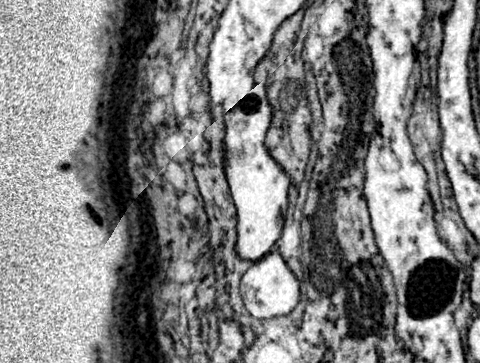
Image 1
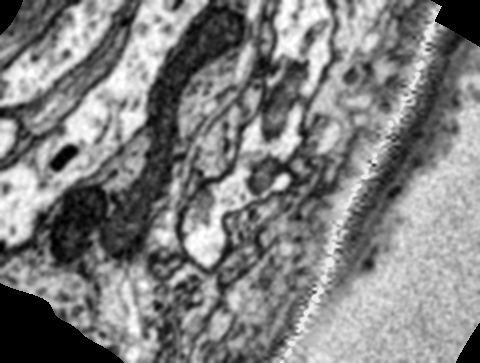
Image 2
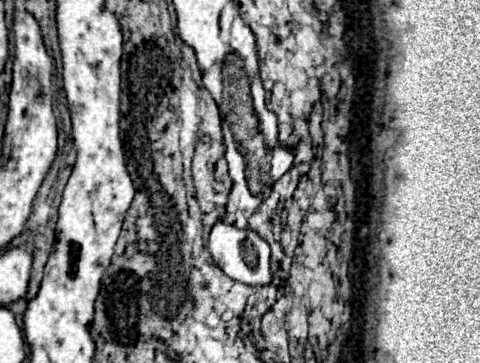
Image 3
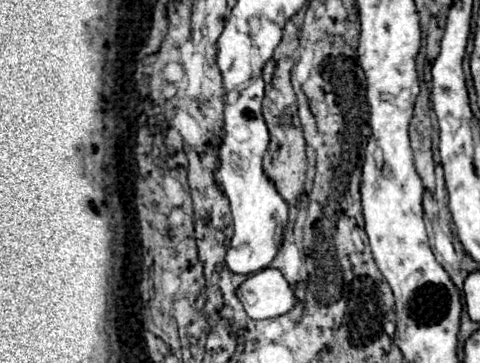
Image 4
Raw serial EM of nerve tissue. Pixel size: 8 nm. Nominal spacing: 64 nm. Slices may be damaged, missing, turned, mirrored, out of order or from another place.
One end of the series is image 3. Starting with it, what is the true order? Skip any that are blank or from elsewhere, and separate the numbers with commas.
3, 2, 4, 1

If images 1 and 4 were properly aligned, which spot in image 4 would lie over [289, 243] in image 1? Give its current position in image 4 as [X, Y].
[291, 257]

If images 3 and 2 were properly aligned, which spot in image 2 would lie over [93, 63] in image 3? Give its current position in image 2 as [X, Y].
[175, 3]

